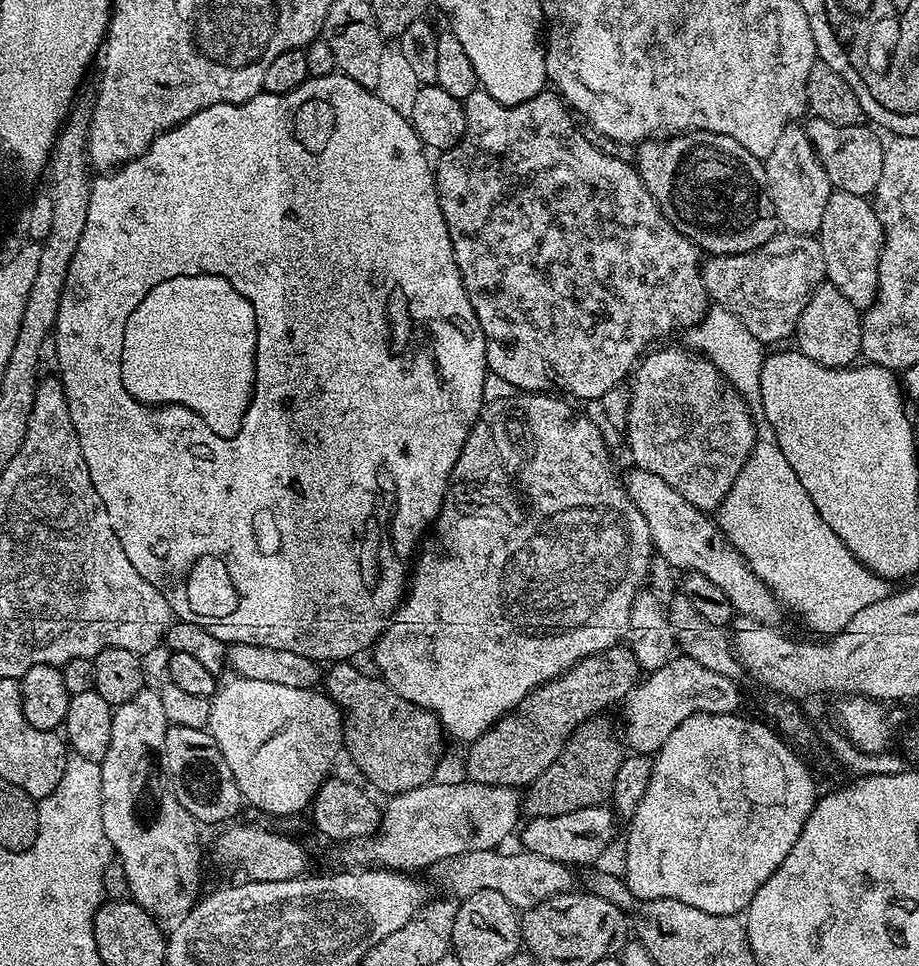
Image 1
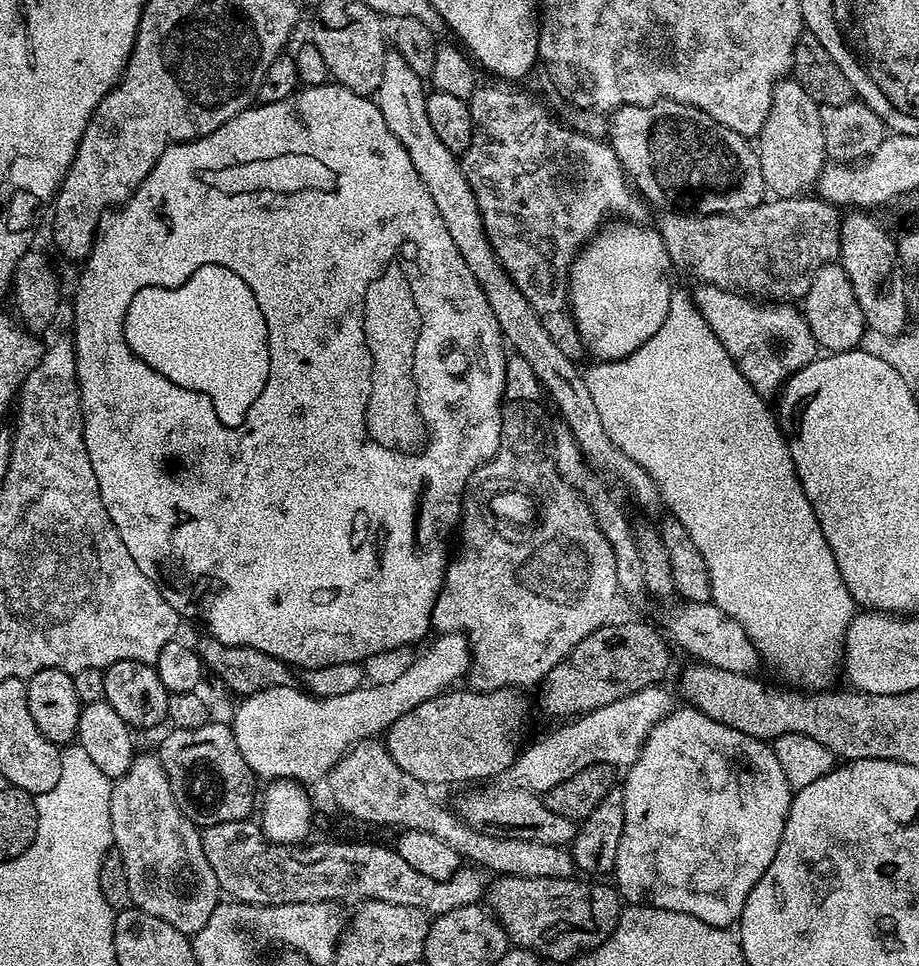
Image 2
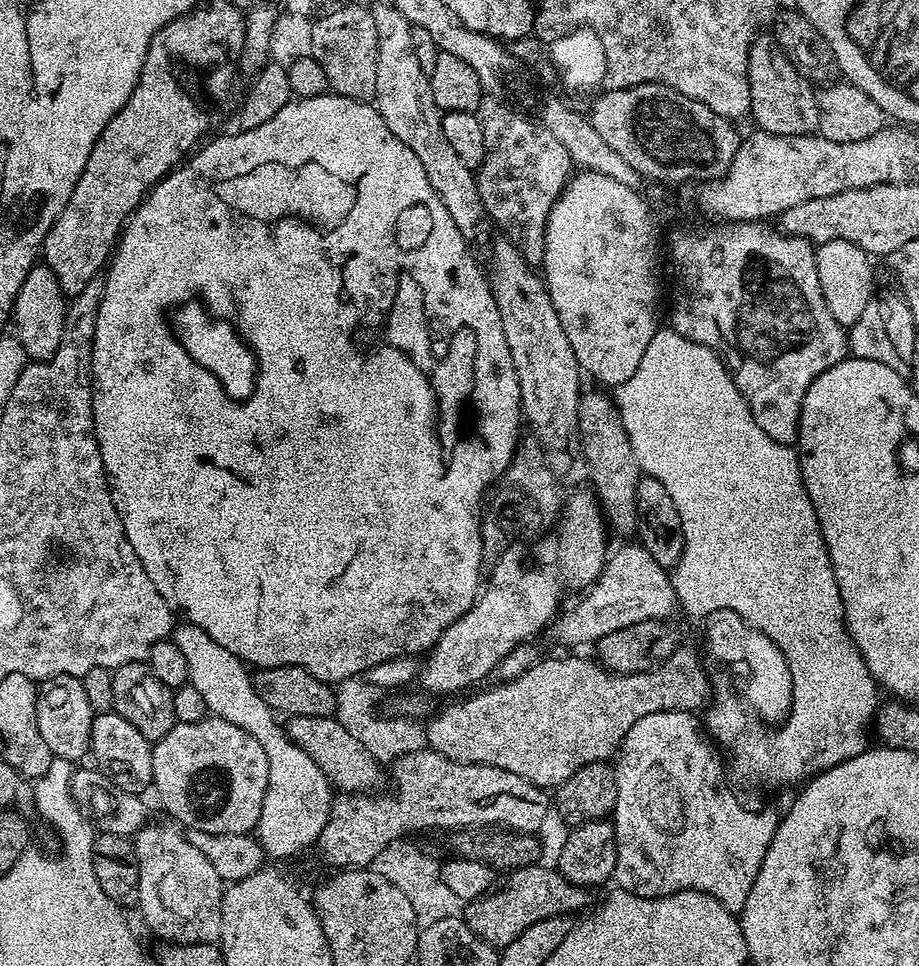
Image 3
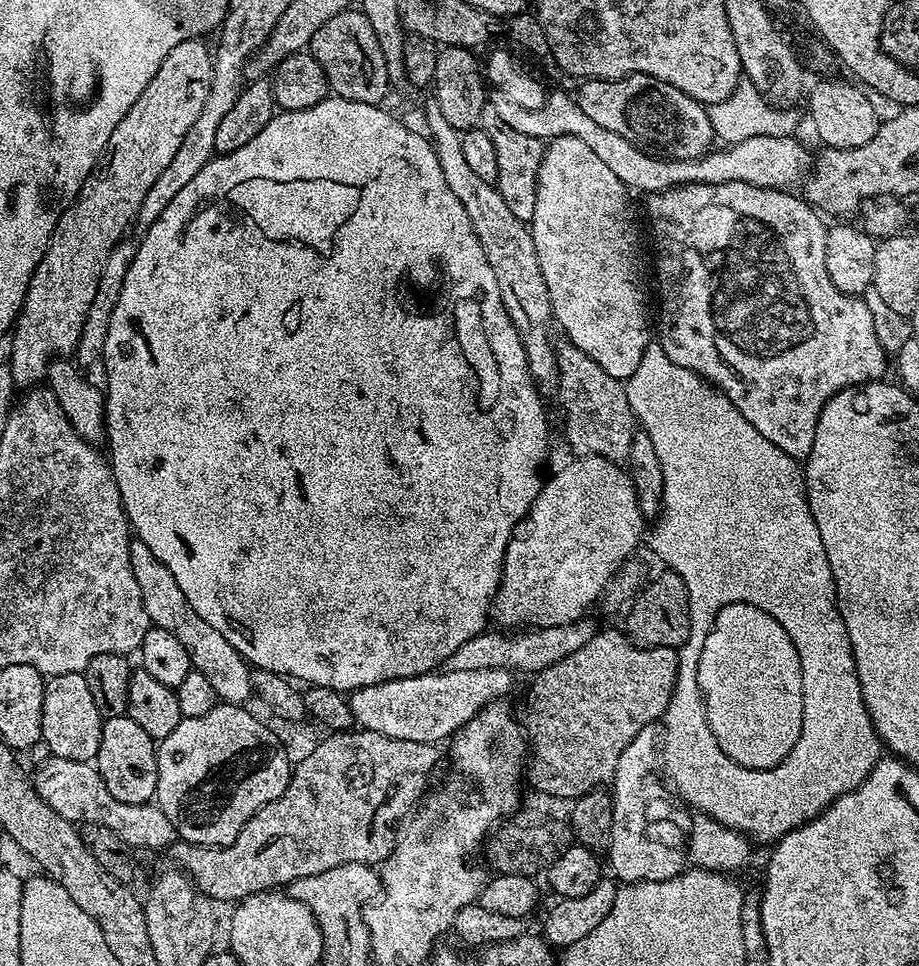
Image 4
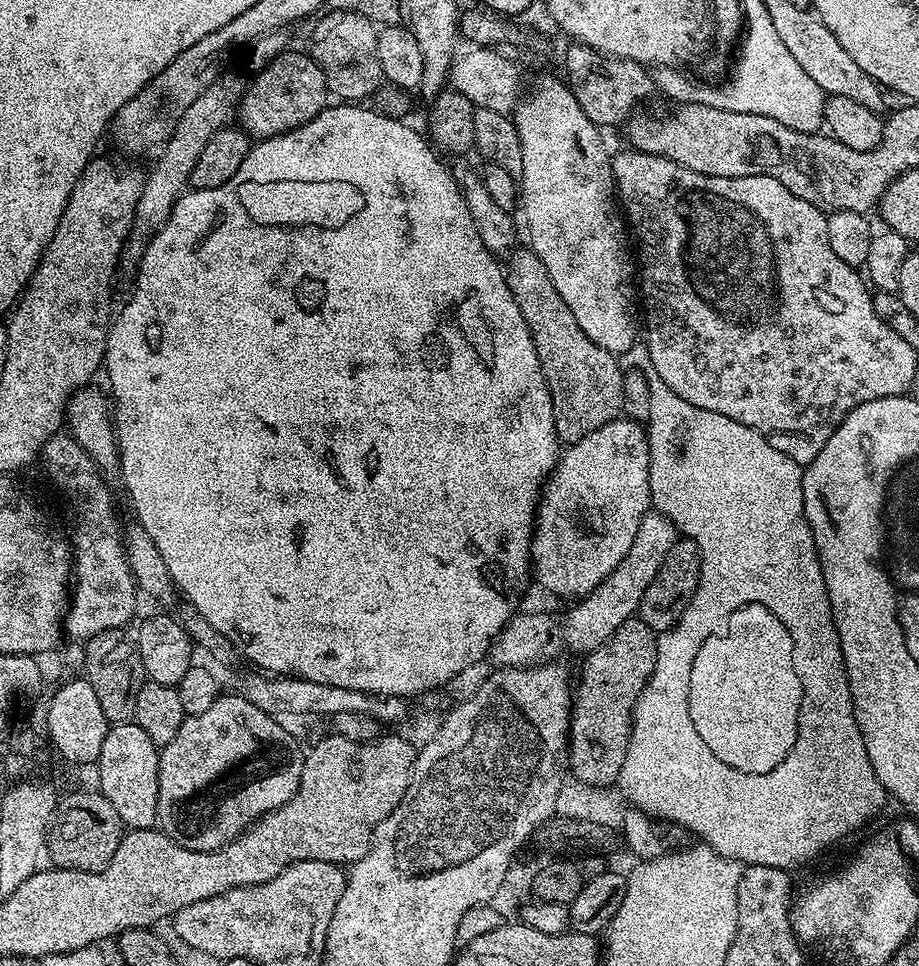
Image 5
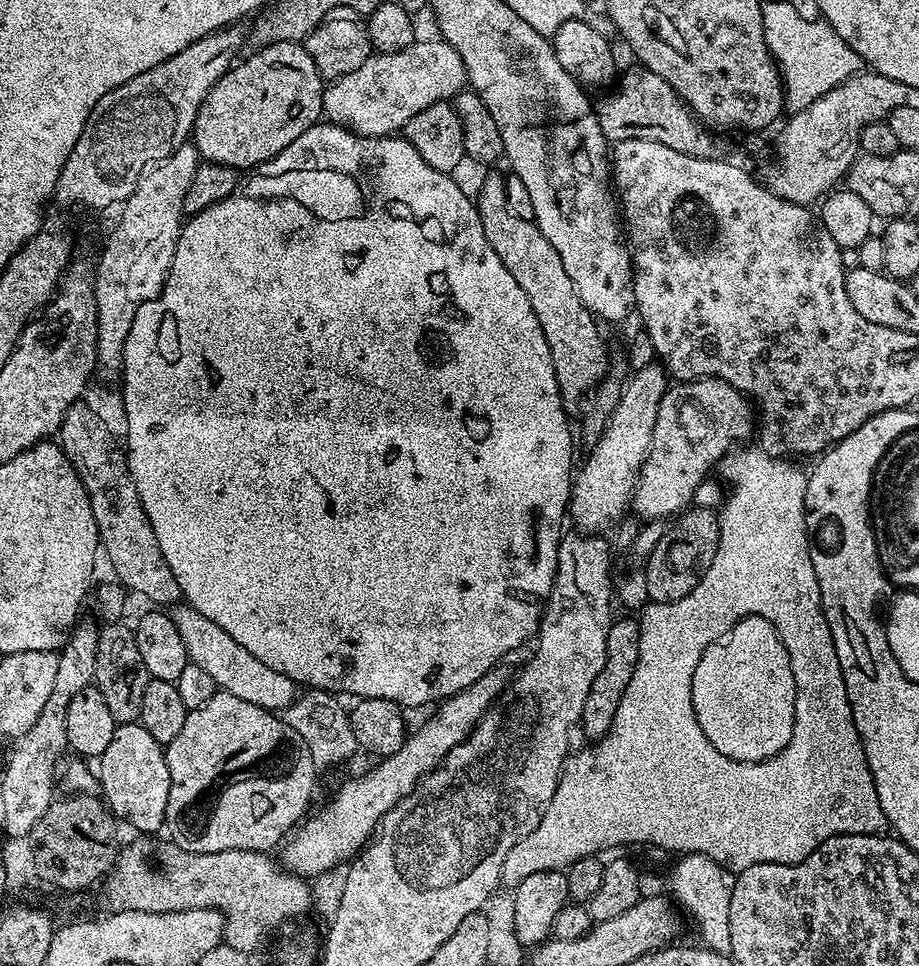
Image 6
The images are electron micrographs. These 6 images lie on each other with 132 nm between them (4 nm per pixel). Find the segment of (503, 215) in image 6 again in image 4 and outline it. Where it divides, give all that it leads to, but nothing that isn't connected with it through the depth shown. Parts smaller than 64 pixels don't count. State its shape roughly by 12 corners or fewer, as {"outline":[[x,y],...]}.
{"outline":[[567,340],[554,389],[577,457],[627,461],[627,387]]}

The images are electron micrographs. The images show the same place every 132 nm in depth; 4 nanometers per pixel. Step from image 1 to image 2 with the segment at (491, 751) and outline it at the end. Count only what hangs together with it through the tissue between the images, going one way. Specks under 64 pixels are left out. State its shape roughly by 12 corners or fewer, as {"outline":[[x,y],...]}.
{"outline":[[636,620],[582,638],[544,677],[541,710],[575,718],[668,668],[665,633]]}

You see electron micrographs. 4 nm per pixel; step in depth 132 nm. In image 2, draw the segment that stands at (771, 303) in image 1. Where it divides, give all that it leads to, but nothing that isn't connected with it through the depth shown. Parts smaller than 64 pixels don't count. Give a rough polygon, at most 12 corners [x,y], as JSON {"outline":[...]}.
{"outline":[[772,198],[739,216],[668,210],[673,269],[803,298],[837,259],[837,205]]}

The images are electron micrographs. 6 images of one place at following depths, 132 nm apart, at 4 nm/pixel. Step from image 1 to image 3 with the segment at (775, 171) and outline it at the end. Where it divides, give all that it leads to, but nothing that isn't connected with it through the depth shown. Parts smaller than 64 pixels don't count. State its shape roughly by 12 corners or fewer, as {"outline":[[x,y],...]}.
{"outline":[[771,35],[746,48],[750,116],[775,136],[819,129],[818,92]]}

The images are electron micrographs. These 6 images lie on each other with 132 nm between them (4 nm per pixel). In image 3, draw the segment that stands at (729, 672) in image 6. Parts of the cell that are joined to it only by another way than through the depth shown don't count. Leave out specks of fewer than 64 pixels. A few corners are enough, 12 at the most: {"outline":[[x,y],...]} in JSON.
{"outline":[[732,610],[706,626],[713,656],[744,663],[761,719],[783,721],[793,682],[772,639]]}

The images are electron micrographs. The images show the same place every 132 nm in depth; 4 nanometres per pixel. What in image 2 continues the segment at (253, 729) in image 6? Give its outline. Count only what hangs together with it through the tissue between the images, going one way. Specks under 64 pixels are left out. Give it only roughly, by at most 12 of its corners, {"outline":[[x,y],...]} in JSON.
{"outline":[[231,727],[172,728],[158,757],[201,829],[249,819],[258,777]]}

